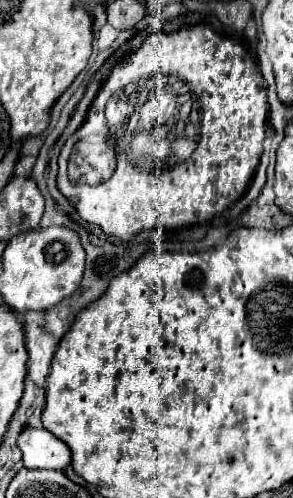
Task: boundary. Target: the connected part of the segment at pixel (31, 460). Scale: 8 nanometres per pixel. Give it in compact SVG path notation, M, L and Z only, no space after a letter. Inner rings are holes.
M25 427L17 439L29 469L65 469L71 463L69 447L47 429Z

